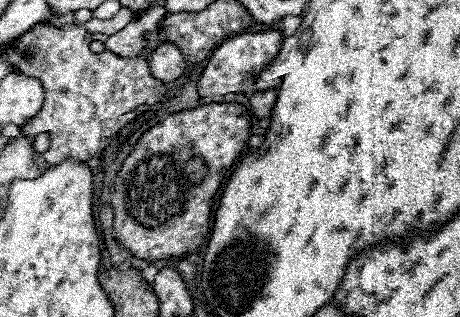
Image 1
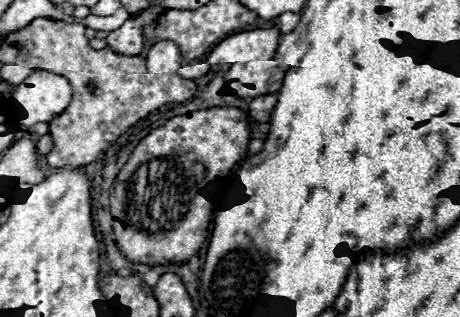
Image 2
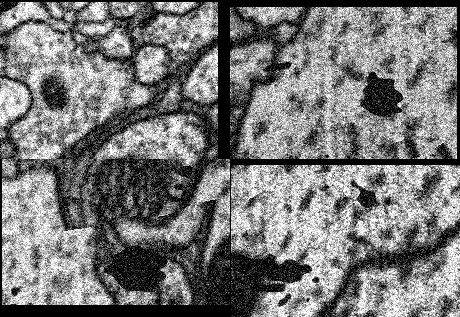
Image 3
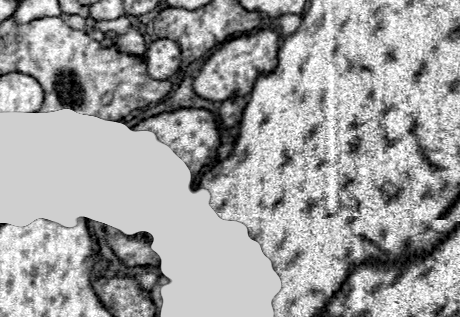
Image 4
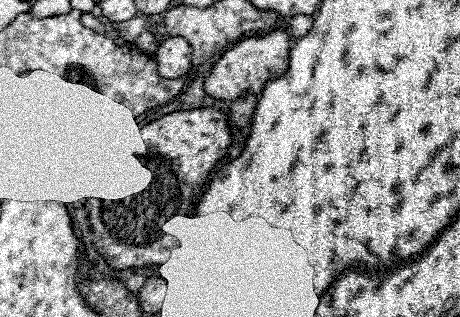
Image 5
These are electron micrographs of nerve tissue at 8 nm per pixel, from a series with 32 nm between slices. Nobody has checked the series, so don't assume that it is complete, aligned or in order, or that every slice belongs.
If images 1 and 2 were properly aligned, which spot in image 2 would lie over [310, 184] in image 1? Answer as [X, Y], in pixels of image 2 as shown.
[312, 188]

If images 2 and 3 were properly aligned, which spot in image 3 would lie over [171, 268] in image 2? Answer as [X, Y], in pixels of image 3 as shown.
[171, 252]

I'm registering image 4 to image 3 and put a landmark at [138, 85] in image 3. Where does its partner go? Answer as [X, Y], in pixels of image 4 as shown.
[152, 81]

